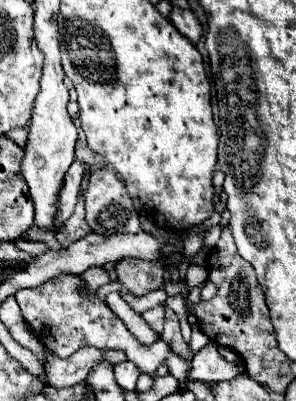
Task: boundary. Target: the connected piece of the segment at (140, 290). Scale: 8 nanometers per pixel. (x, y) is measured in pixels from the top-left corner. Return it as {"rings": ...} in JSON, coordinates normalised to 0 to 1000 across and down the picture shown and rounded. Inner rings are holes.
{"rings":[[[422,643],[389,658],[389,678],[402,688],[402,703],[449,733],[449,738],[490,738],[510,723],[537,723],[557,693],[551,658],[483,653]]]}

